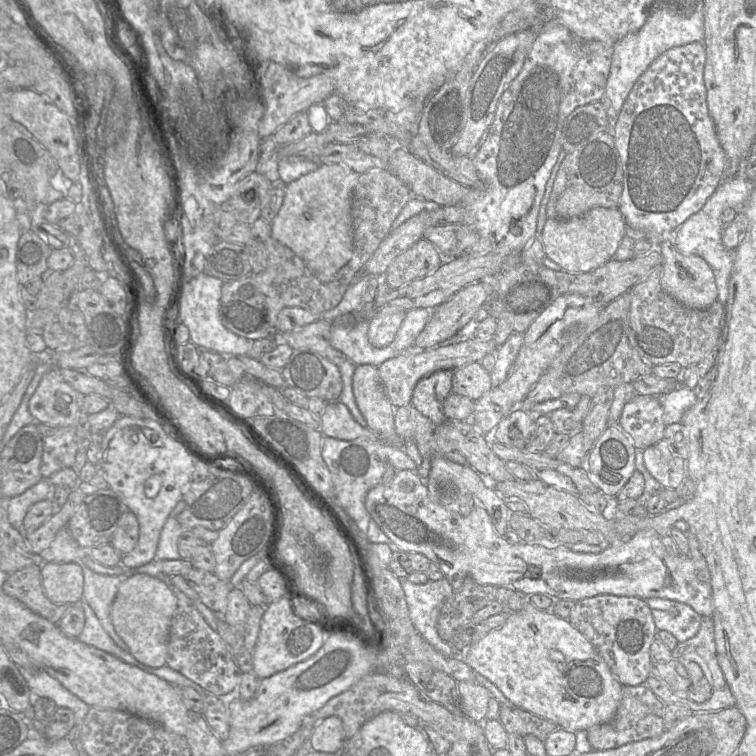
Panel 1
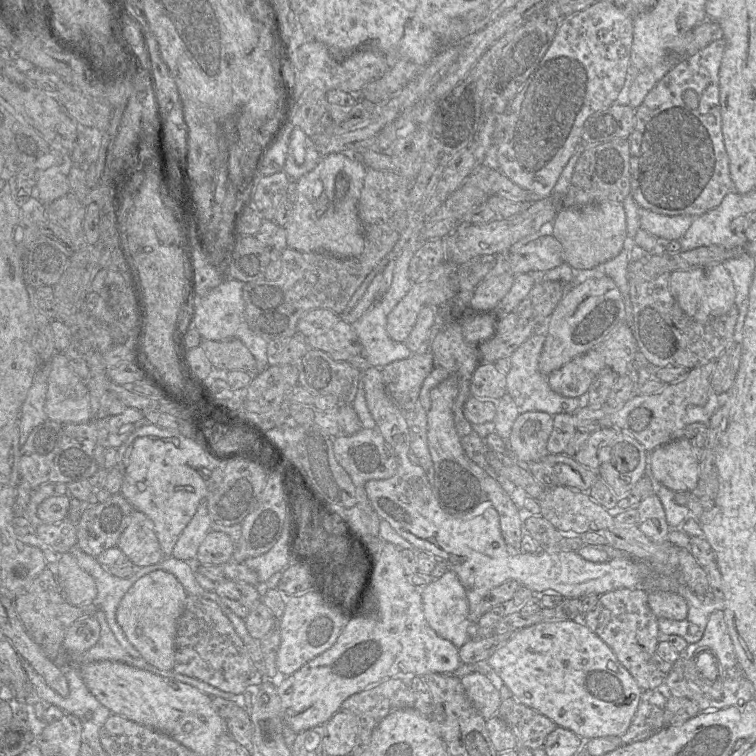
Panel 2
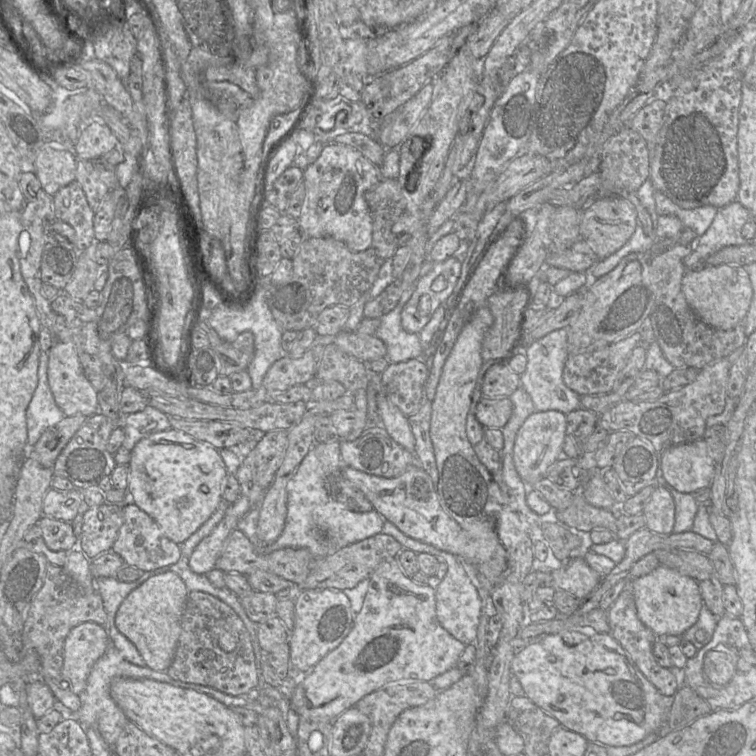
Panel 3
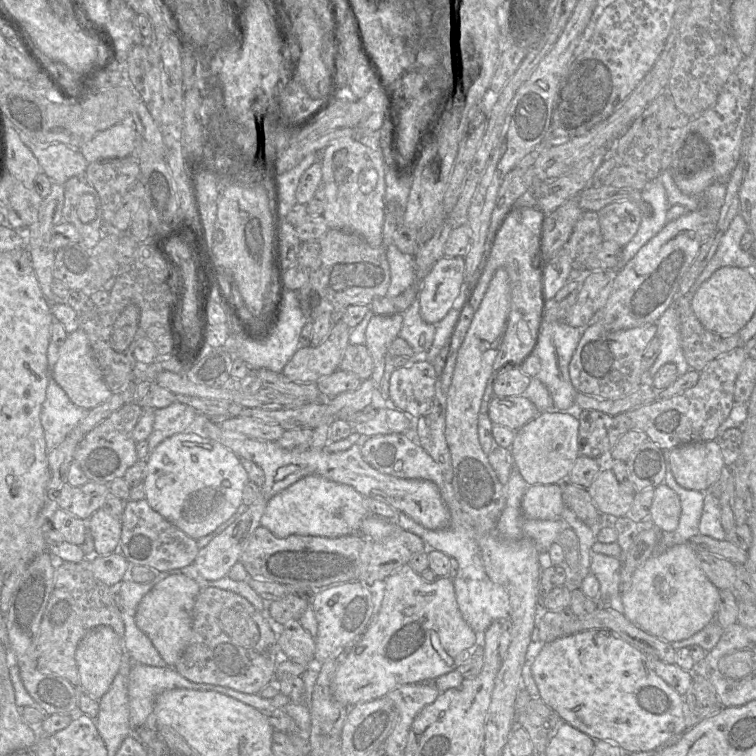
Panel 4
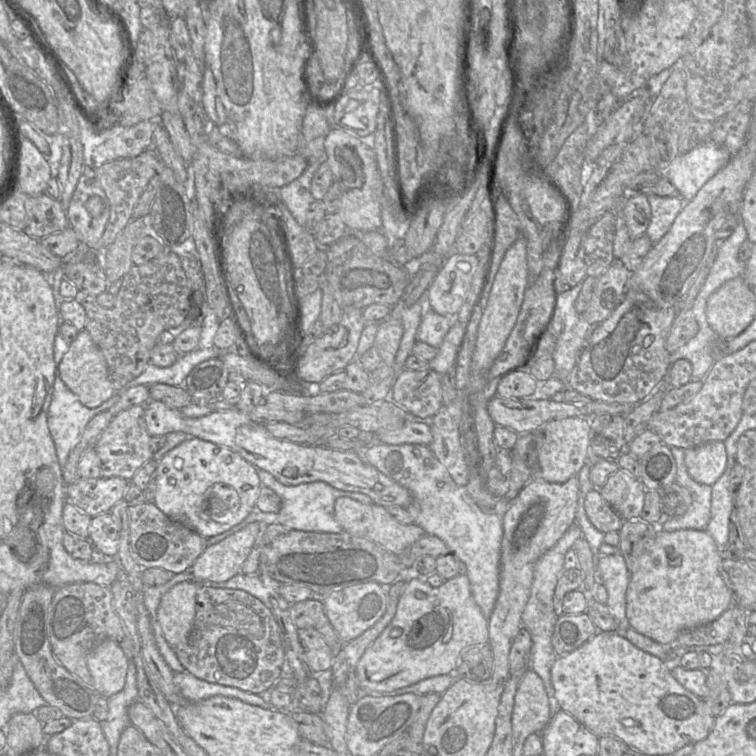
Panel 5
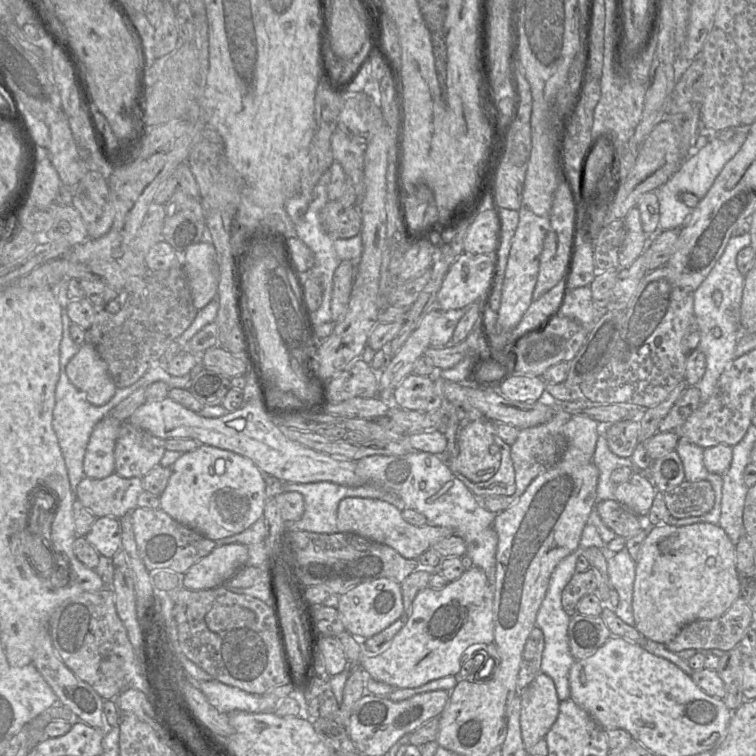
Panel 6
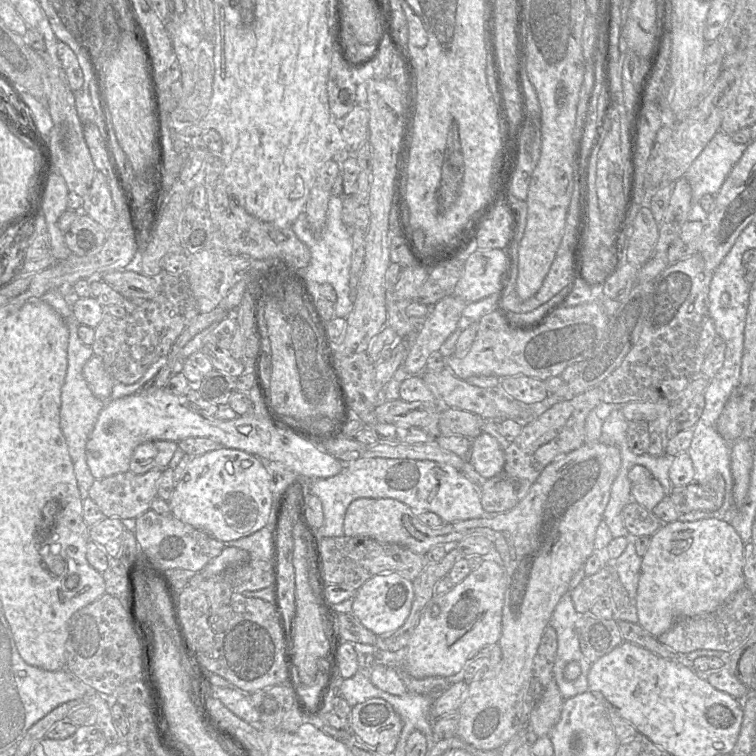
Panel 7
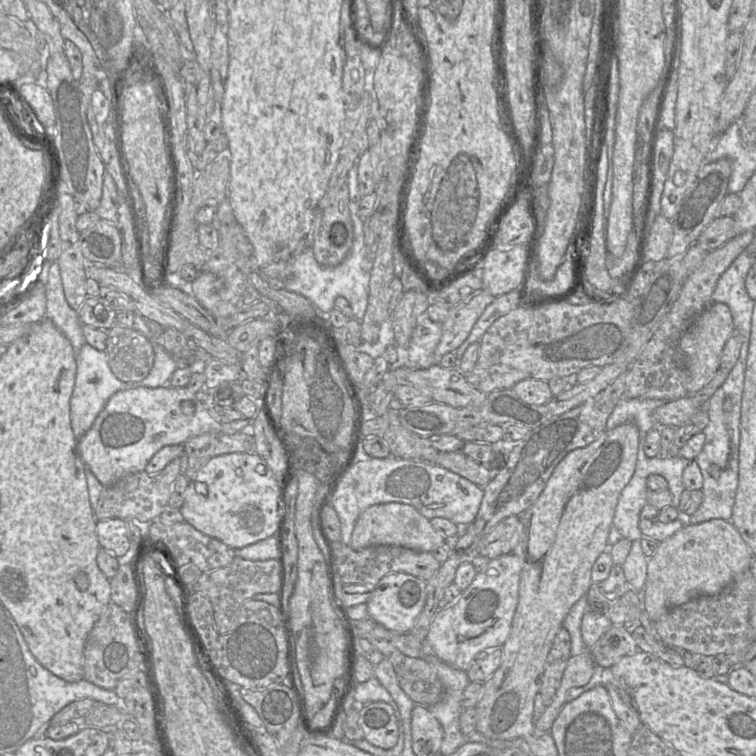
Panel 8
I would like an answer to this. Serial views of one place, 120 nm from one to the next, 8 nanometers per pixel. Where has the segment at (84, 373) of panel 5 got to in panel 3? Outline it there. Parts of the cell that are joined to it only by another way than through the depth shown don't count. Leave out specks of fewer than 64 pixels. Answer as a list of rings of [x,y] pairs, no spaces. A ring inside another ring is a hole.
[[[72,341],[58,342],[49,351],[48,381],[55,402],[66,417],[84,415],[88,418],[98,413],[97,392],[84,374]]]

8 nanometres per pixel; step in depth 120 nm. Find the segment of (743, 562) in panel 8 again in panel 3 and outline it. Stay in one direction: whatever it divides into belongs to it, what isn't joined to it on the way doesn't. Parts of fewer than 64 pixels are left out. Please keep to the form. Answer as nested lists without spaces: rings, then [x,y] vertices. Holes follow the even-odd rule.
[[[664,565],[657,566],[649,574],[630,581],[637,615],[641,622],[659,637],[680,635],[693,626],[703,606],[698,582]]]

